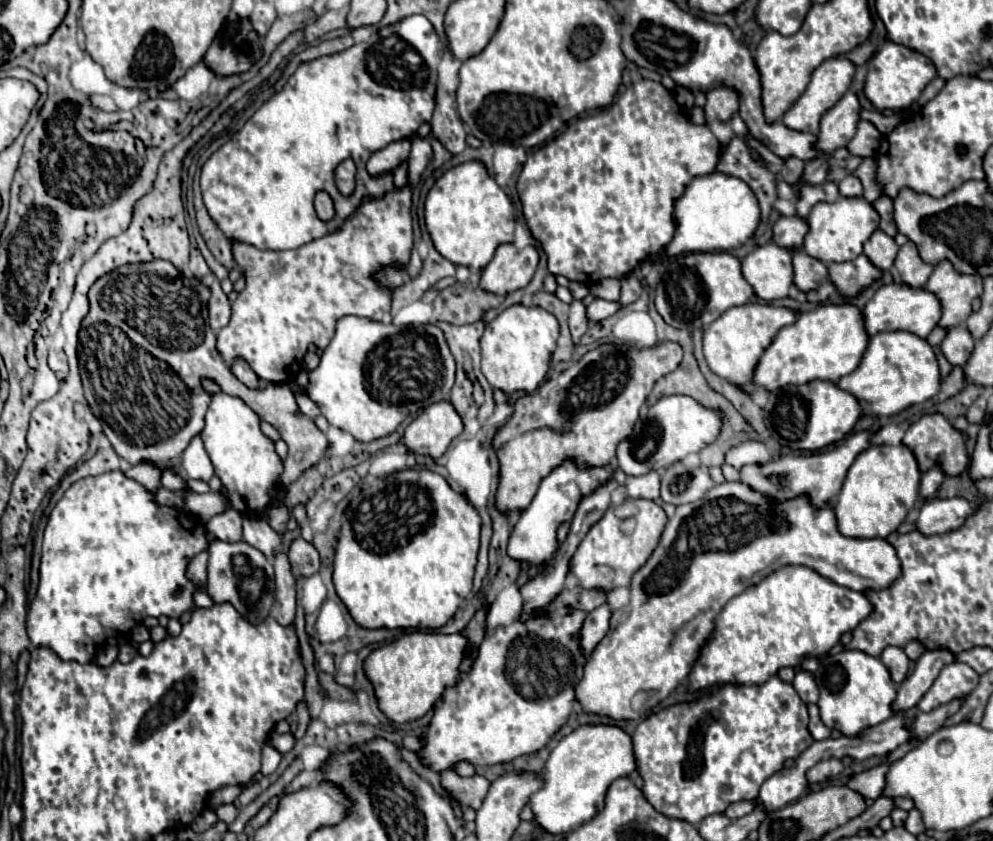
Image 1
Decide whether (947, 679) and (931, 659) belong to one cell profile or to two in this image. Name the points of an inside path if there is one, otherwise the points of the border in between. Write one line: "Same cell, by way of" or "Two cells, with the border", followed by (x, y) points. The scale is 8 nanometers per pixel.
Two cells, with the border (917, 707), (922, 696), (926, 694), (934, 680), (938, 678), (942, 668), (955, 661)

